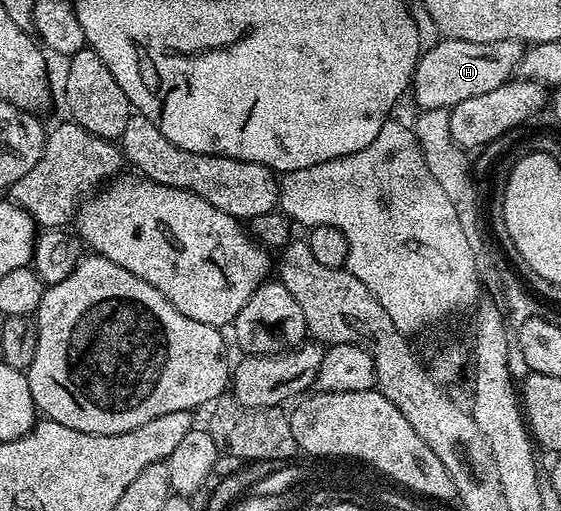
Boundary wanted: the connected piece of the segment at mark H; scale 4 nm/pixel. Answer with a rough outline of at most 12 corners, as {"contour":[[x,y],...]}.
{"contour":[[455,38],[423,49],[412,83],[422,110],[511,81],[523,43]]}

